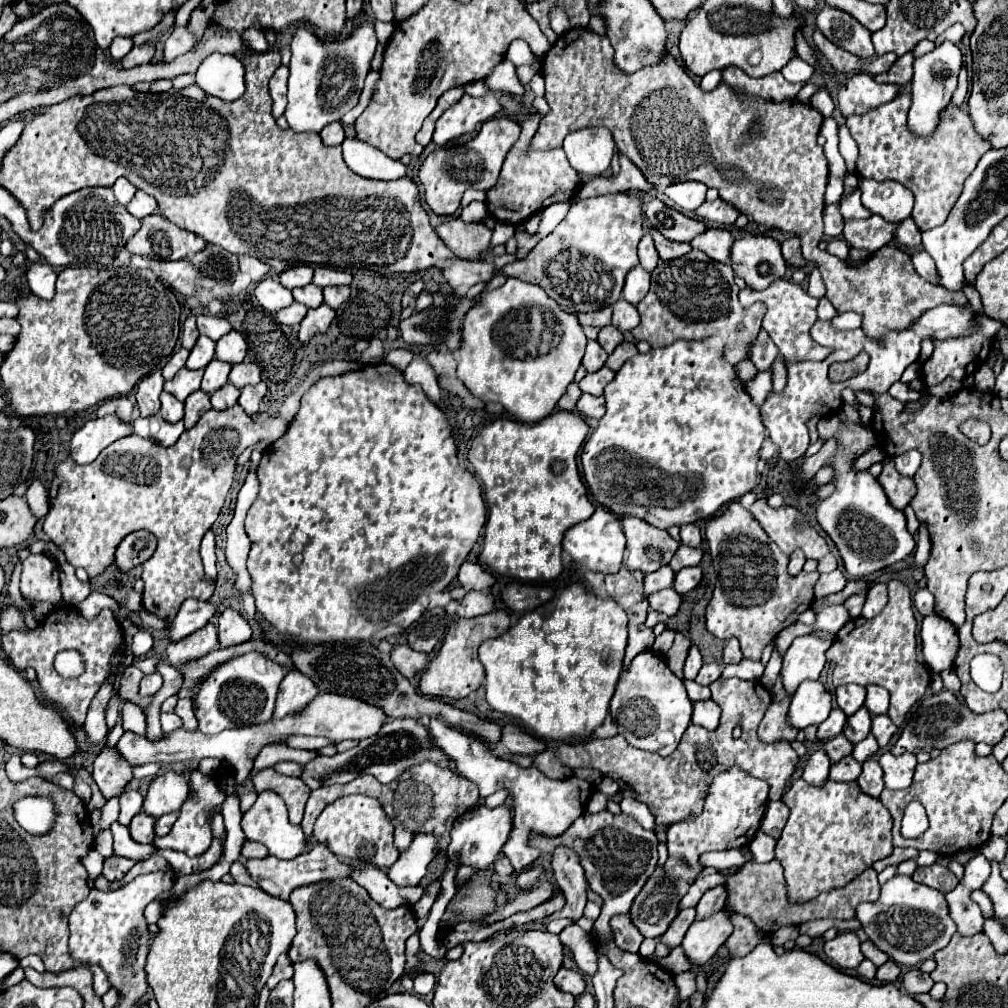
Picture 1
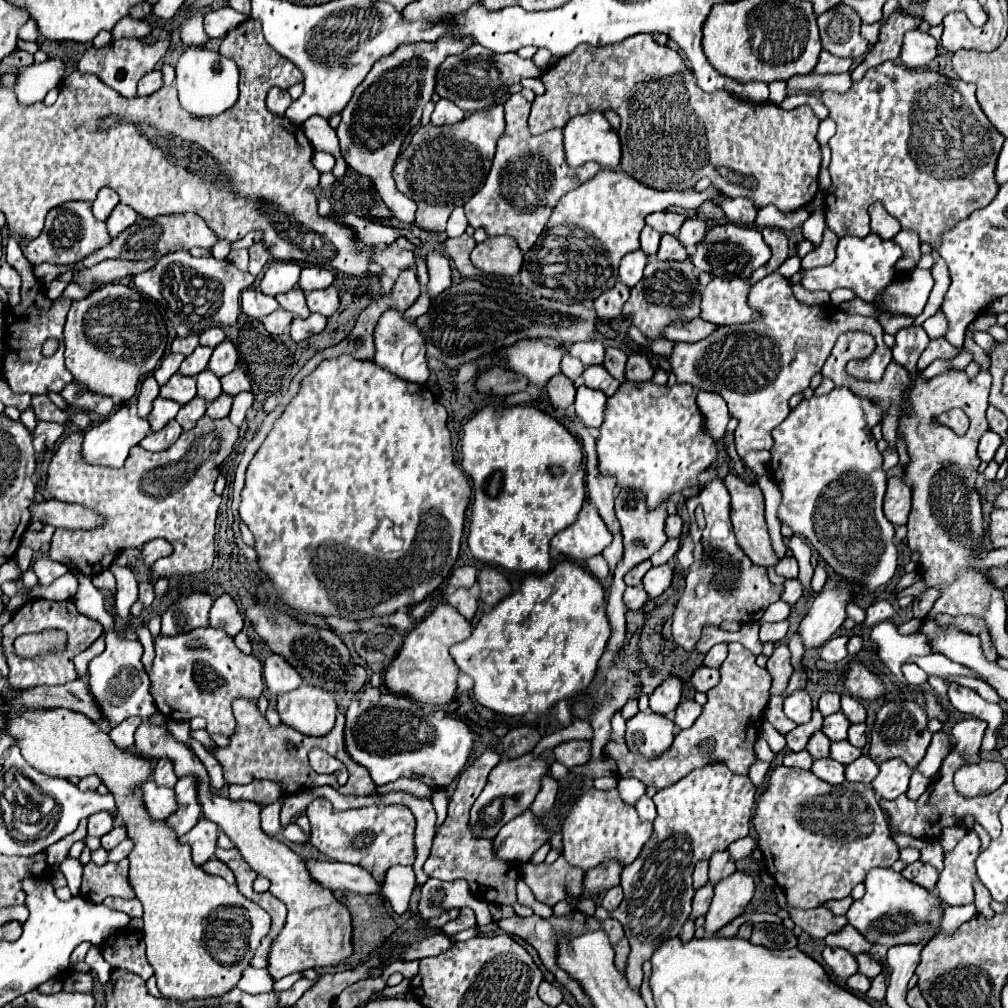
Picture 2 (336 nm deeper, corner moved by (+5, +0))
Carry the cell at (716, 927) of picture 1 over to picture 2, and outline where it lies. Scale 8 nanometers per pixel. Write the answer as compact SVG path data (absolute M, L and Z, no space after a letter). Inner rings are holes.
M737 870L729 878L717 882L711 908L705 914L705 936L713 936L733 918L743 914L753 894L755 894L755 880L745 870Z

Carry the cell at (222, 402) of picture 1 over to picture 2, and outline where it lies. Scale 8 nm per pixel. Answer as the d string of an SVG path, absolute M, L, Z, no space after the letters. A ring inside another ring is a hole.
M221 394L215 402L209 404L209 408L207 408L207 416L209 416L209 418L225 418L225 416L229 416L231 404L233 404L233 396L229 396L229 394Z

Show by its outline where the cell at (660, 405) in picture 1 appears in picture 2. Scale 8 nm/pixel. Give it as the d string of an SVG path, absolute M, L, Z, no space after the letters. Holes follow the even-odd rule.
M625 382L625 384L621 384L619 390L617 390L617 394L607 400L605 422L603 422L601 428L599 428L599 430L601 430L601 436L599 436L599 440L597 440L597 456L599 456L599 470L601 470L601 474L613 474L613 476L617 478L619 488L623 488L623 490L639 490L639 492L643 492L643 494L647 496L649 508L661 506L669 496L679 494L683 488L697 486L697 476L699 476L703 470L707 470L707 468L717 460L717 442L703 432L703 416L701 416L697 404L695 404L695 396L697 396L697 392L691 390L691 386L683 386L683 384L675 384L675 386L671 386L671 388L667 388L667 386L657 386L657 384L653 384L653 382L643 382L641 386L637 386L635 382Z

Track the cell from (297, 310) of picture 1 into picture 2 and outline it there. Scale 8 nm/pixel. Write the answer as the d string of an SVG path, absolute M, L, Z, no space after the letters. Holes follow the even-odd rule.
M279 308L279 310L275 310L273 314L269 314L269 316L263 318L263 326L265 326L265 330L267 330L271 336L279 336L279 334L283 334L283 332L289 328L291 320L293 320L293 314Z

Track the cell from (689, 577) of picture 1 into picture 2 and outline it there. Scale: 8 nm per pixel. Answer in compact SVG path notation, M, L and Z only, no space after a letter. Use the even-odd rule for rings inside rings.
M669 564L653 566L643 578L643 588L649 594L649 598L657 598L657 596L661 596L663 590L669 588L671 578L673 578L673 570Z

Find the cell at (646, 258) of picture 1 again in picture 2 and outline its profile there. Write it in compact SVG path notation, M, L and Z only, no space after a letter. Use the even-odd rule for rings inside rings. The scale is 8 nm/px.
M645 226L641 232L641 250L653 258L659 248L659 238L661 238L661 234L657 230L653 230L651 226Z

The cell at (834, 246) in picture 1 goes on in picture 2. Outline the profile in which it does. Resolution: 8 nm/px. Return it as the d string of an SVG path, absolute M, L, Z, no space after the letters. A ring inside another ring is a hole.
M825 228L821 246L815 248L815 250L811 250L811 252L801 260L801 266L803 266L803 268L817 268L817 266L831 264L831 262L835 260L837 242L839 242L839 238L837 238L829 228Z

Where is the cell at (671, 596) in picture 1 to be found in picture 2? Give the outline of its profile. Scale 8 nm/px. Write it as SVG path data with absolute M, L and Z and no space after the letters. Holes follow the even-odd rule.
M631 586L631 588L625 588L623 592L623 602L629 610L639 610L645 602L647 602L647 594L643 590L643 586Z

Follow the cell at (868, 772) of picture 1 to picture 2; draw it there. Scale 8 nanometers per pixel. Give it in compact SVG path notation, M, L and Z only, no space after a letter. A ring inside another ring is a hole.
M859 756L855 762L845 766L845 778L849 782L863 782L869 784L879 772L879 766L869 756Z

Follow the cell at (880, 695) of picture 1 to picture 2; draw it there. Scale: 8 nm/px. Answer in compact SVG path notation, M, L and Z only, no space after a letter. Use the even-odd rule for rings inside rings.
M849 694L841 696L841 712L847 716L847 720L851 724L865 722L865 708L863 708L863 704L857 698L849 696Z

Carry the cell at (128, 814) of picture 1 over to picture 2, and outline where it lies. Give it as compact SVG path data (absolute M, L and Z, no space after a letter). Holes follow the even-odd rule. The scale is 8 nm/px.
M97 812L97 814L87 818L87 826L89 826L89 836L101 838L107 832L111 832L115 824L113 824L113 818L109 812Z

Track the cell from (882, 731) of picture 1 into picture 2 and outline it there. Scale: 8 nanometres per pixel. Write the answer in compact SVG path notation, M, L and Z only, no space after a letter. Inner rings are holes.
M851 724L847 740L849 740L853 746L863 748L865 742L867 742L867 736L865 736L865 724Z

